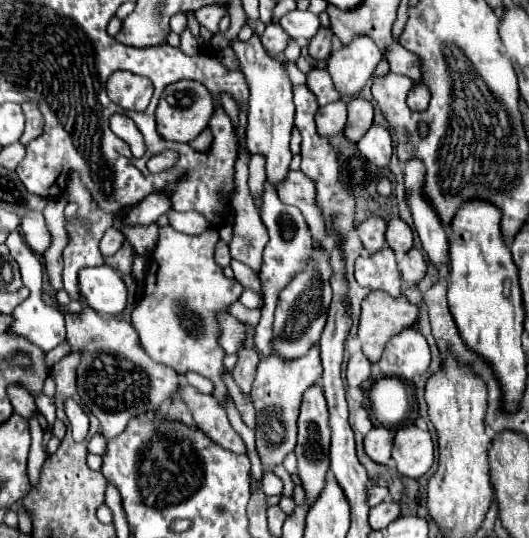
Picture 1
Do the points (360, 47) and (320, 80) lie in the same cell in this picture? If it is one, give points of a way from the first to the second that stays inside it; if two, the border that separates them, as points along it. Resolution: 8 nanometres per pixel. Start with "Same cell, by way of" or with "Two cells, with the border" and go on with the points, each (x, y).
Two cells, with the border (324, 65), (328, 70), (328, 73), (331, 75), (335, 88), (339, 91), (339, 94), (341, 96)

